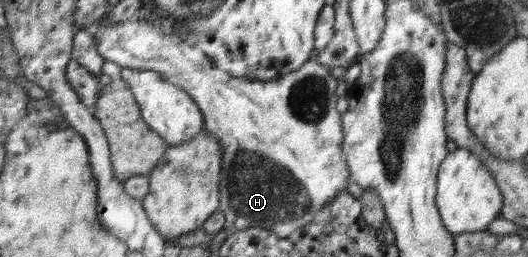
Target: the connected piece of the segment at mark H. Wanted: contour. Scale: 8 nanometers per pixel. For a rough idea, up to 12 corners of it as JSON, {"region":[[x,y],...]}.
{"region":[[134,18],[103,59],[159,72],[223,149],[228,233],[279,237],[347,191],[341,88],[312,58],[277,80],[213,66]]}

